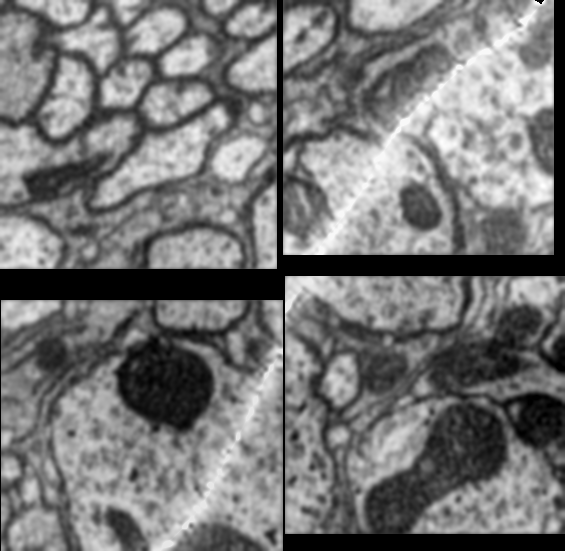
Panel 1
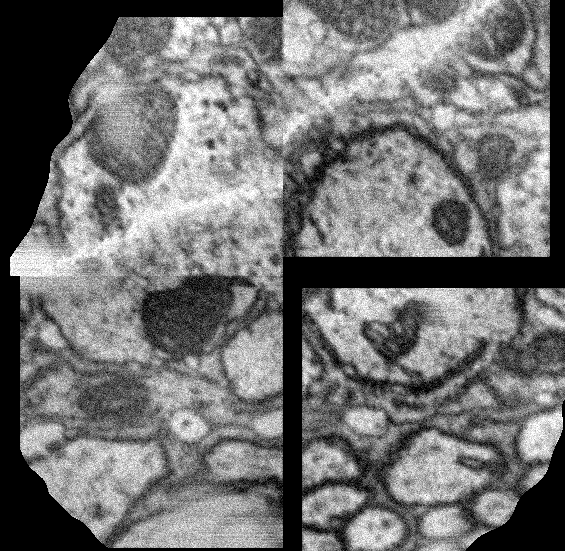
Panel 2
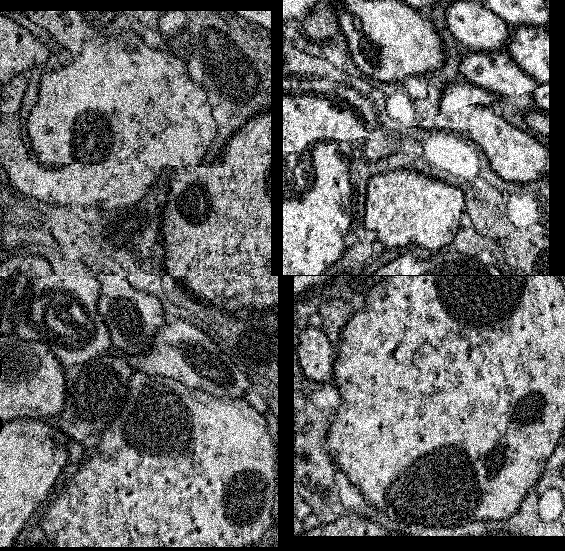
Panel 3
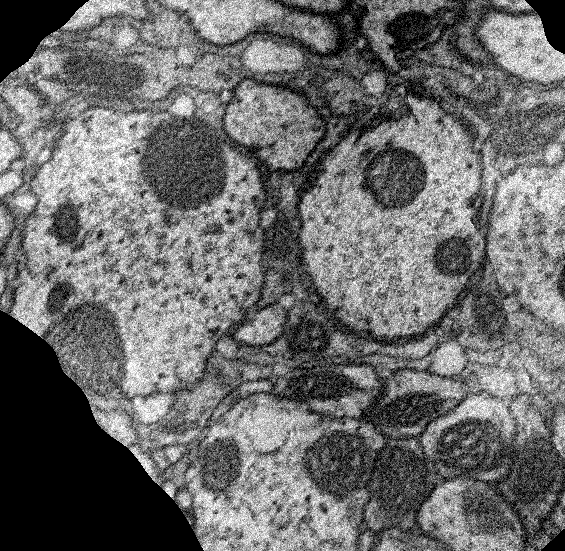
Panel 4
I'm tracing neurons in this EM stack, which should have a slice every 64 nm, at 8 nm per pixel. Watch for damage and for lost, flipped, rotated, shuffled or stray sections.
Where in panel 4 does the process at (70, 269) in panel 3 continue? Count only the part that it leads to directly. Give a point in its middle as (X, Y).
(408, 400)

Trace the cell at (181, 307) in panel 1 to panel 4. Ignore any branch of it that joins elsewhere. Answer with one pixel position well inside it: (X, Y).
(281, 127)

